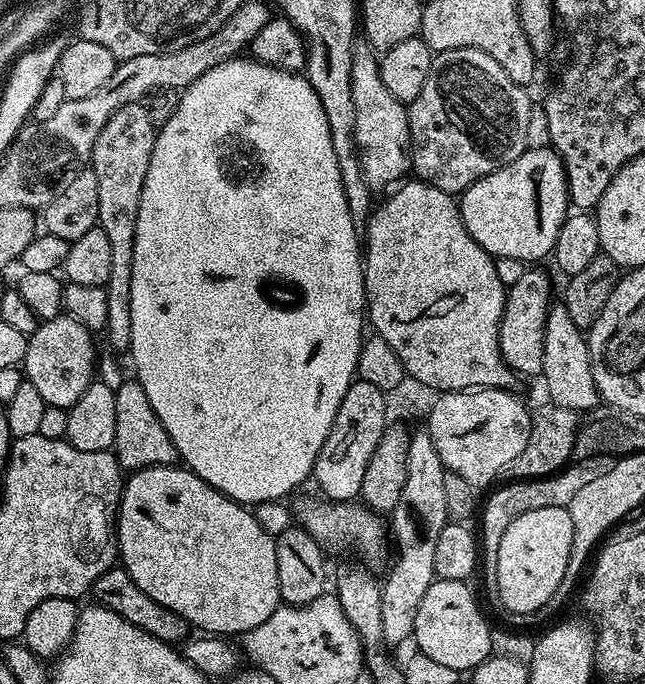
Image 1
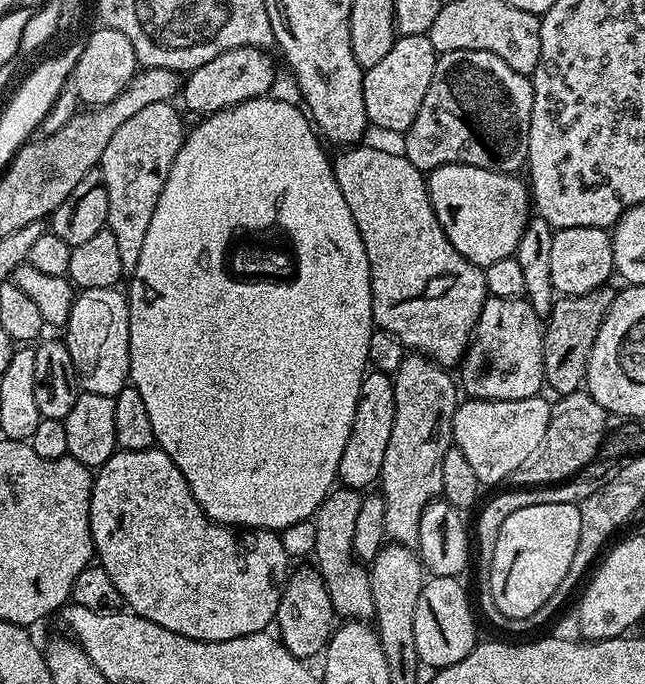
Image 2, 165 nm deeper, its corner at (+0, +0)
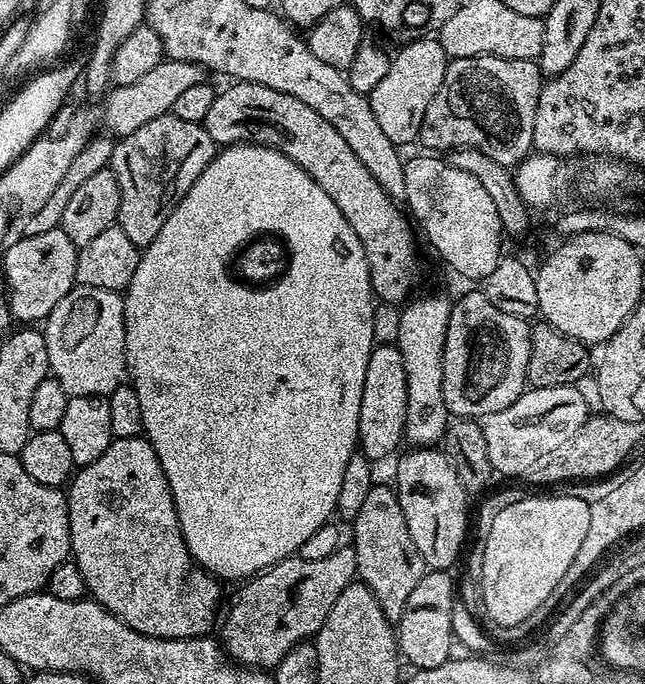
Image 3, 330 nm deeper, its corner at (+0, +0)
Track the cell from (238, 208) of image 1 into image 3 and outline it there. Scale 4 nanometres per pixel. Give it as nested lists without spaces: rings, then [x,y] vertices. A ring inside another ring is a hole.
[[[247,142],[221,147],[210,162],[210,166],[206,166],[206,170],[198,174],[198,182],[194,182],[194,186],[190,186],[188,193],[176,203],[176,209],[170,214],[170,218],[166,218],[162,230],[158,230],[158,238],[154,238],[154,242],[150,242],[150,246],[141,251],[138,270],[134,270],[134,278],[130,278],[123,298],[124,337],[126,338],[124,353],[128,363],[126,376],[132,387],[136,389],[138,402],[142,402],[143,435],[154,446],[154,454],[158,454],[158,462],[166,474],[166,482],[170,486],[170,494],[178,510],[180,532],[184,535],[184,541],[193,560],[201,568],[211,572],[213,576],[227,582],[227,580],[236,580],[239,576],[248,578],[253,574],[259,574],[264,569],[271,568],[279,560],[286,560],[289,556],[299,553],[302,542],[306,542],[306,538],[310,538],[310,534],[314,534],[318,526],[329,523],[336,512],[342,476],[346,471],[347,463],[358,448],[358,414],[362,406],[362,382],[366,382],[366,362],[370,362],[370,354],[374,347],[374,326],[372,325],[374,293],[366,254],[362,250],[362,242],[358,234],[354,234],[350,222],[342,218],[342,210],[338,210],[334,198],[330,198],[330,194],[326,194],[326,190],[322,190],[322,186],[318,186],[318,182],[314,182],[314,178],[310,178],[306,170],[302,170],[302,166],[295,164],[286,154],[282,154],[274,147]]]

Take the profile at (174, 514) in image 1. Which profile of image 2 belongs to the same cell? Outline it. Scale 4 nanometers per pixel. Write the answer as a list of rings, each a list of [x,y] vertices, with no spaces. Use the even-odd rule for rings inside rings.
[[[153,446],[146,450],[130,450],[129,452],[117,450],[105,464],[95,469],[88,517],[95,559],[99,567],[104,568],[106,574],[110,574],[110,582],[114,582],[116,593],[120,595],[121,601],[137,616],[146,618],[158,626],[166,626],[166,630],[174,630],[174,634],[210,642],[222,642],[230,638],[242,638],[246,634],[262,632],[275,621],[280,597],[284,591],[284,582],[290,575],[290,557],[286,554],[279,535],[269,532],[266,528],[228,527],[211,520],[194,498],[182,470],[178,470],[178,466],[174,466],[174,462],[170,462],[168,455],[160,448]]]

